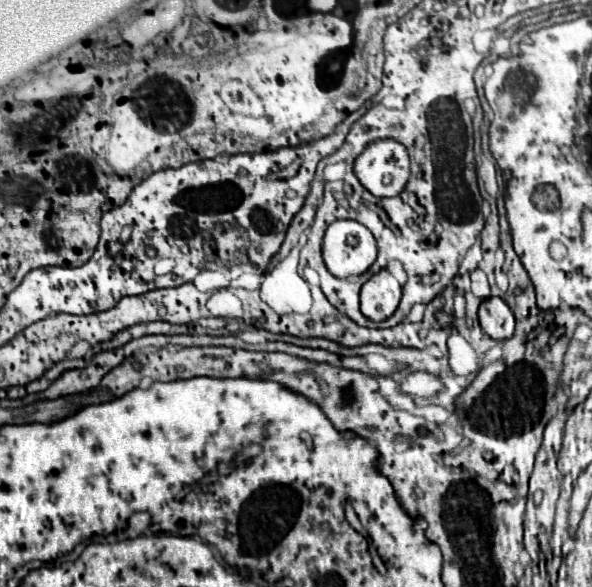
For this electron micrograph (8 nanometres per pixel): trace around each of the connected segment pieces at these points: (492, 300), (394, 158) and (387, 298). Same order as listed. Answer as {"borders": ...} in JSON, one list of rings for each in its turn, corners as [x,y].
{"borders":[[[[488,297],[482,301],[478,321],[482,329],[496,341],[510,339],[514,335],[514,315],[500,297]]],[[[396,139],[372,141],[354,161],[358,181],[374,197],[396,197],[410,179],[410,157]]],[[[382,269],[362,285],[360,311],[370,321],[384,321],[396,311],[400,295],[402,295],[400,283],[386,269]]]]}

